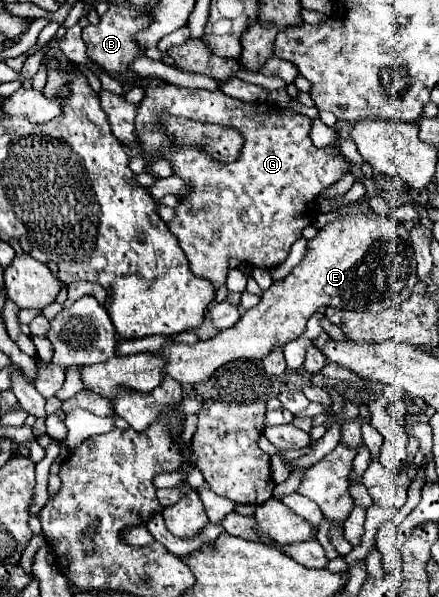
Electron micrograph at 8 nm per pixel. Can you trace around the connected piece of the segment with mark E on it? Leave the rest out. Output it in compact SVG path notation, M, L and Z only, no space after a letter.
M372 183L376 191L372 195L366 191L358 201L362 207L368 207L368 213L342 213L336 221L322 227L318 235L308 241L306 255L294 271L282 281L274 281L272 287L262 293L260 303L248 309L234 327L220 331L210 341L198 341L196 345L168 341L154 353L136 353L110 359L108 363L82 367L80 379L84 389L112 401L120 387L150 393L164 377L172 377L180 385L202 383L230 361L264 359L274 347L298 339L316 311L340 307L348 311L378 313L406 301L418 281L416 257L408 233L404 229L400 231L400 221L386 213L374 213L370 207L372 197L386 191L382 183Z

